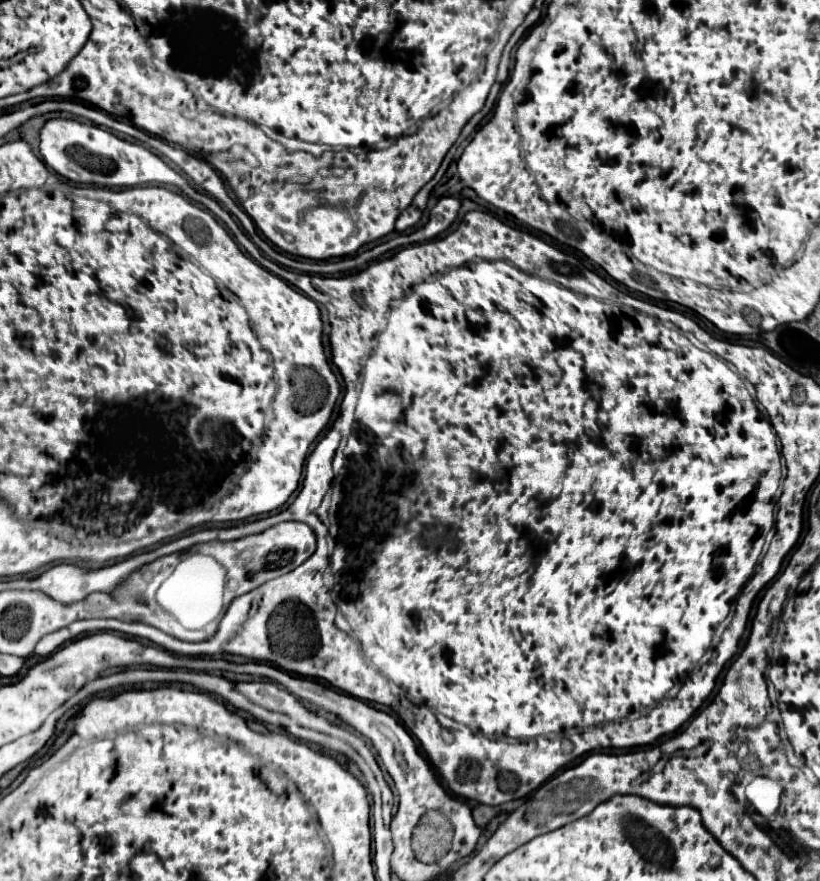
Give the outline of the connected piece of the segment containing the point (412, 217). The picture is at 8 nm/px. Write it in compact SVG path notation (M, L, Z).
M411 205L411 207L407 207L407 211L403 211L403 215L399 215L399 219L395 223L395 229L405 231L405 229L417 225L419 219L421 219L421 211L417 209L417 205Z

